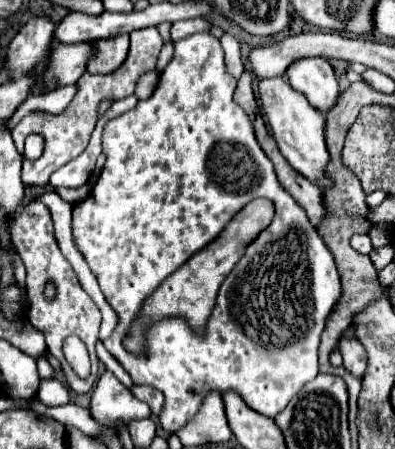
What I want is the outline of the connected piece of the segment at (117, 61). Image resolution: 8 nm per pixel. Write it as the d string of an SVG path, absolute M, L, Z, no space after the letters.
M125 33L111 39L97 39L97 41L89 41L89 45L95 49L95 55L87 63L87 71L105 75L115 71L115 67L119 67L127 57L129 35Z

